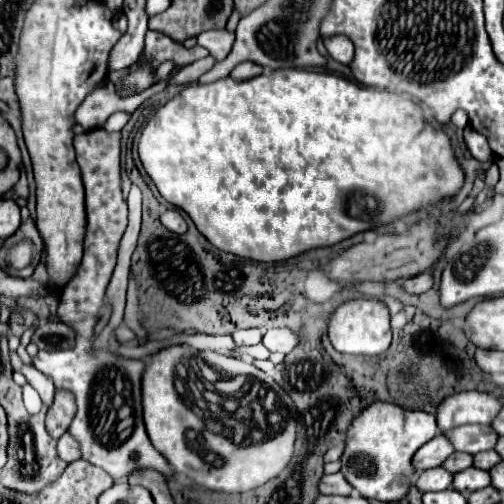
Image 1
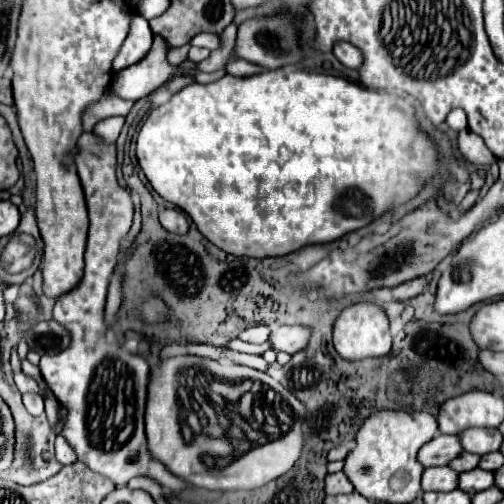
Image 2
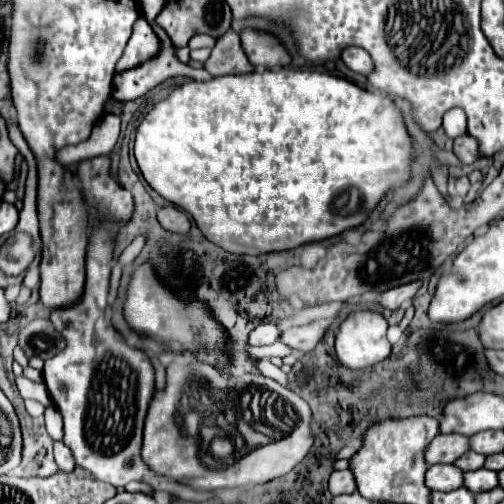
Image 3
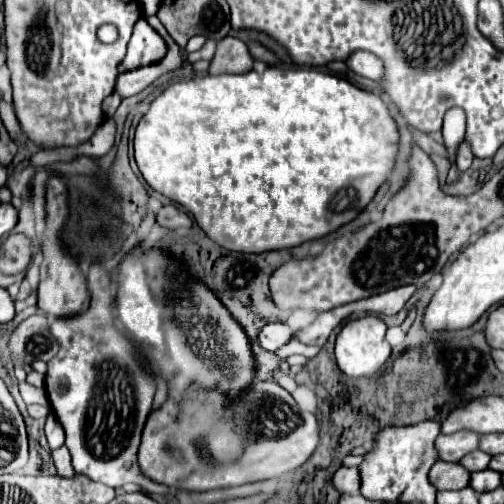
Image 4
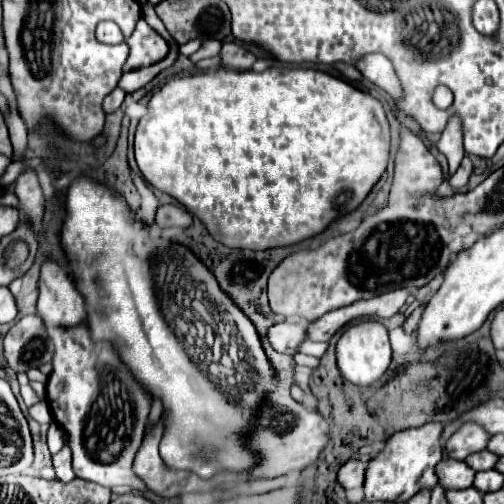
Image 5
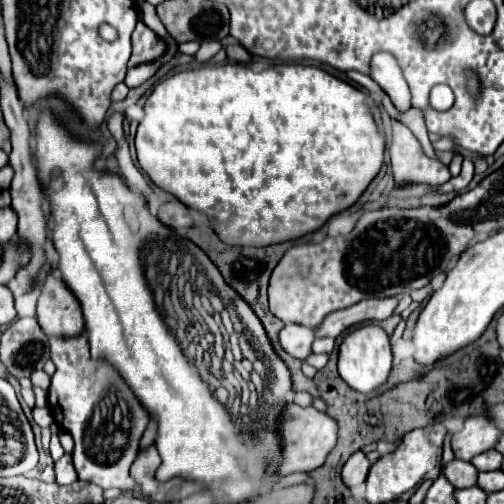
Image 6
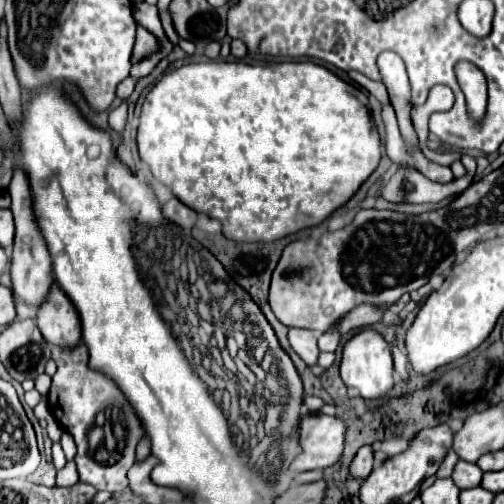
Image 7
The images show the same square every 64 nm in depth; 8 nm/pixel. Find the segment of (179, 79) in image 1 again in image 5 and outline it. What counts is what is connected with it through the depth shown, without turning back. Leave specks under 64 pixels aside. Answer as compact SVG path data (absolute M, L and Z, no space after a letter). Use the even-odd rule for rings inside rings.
M224 42L220 56L222 56L222 66L234 70L248 70L256 60L254 54L250 54L244 46L236 42Z

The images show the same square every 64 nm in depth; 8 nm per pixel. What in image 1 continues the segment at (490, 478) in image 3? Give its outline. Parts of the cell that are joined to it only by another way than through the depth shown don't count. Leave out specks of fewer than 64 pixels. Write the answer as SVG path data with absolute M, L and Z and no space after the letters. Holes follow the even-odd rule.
M466 468L464 472L458 472L454 476L454 488L464 492L464 494L470 494L470 492L476 492L476 490L482 490L490 486L490 472L486 470L478 470L478 468Z

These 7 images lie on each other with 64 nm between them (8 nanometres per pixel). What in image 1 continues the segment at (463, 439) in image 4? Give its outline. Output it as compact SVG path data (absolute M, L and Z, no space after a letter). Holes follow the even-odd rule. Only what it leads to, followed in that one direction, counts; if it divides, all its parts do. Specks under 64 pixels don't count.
M438 434L416 452L412 462L416 464L416 470L422 472L422 470L428 470L428 468L440 466L452 454L454 454L452 442L444 434Z

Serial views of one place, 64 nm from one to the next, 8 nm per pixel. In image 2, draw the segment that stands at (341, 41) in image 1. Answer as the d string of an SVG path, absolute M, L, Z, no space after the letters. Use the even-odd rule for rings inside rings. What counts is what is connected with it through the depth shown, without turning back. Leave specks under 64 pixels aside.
M348 42L336 44L334 56L336 56L344 66L348 66L348 68L352 68L352 70L360 70L360 66L364 64L364 54L362 54L362 50L358 50L356 46L352 46L352 44L348 44Z

